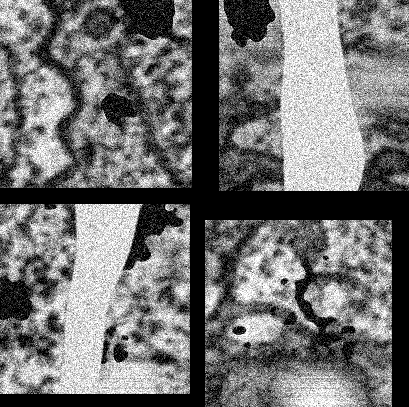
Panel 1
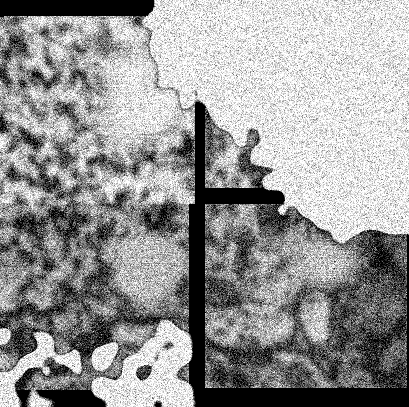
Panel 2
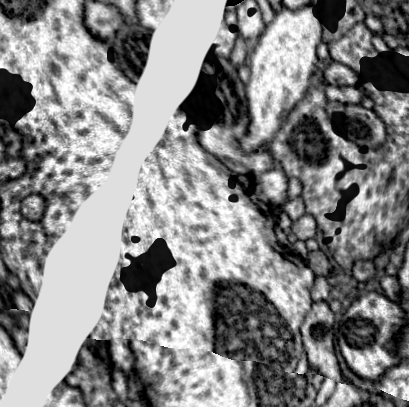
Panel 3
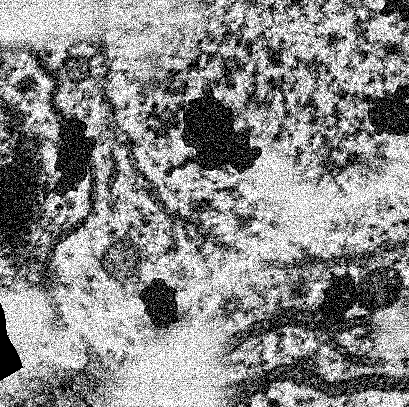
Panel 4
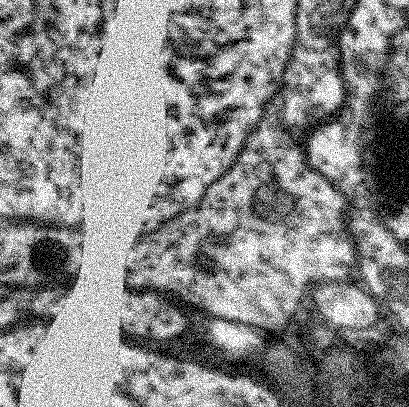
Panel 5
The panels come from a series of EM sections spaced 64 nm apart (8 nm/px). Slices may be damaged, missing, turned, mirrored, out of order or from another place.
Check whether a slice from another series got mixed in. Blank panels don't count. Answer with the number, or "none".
3

